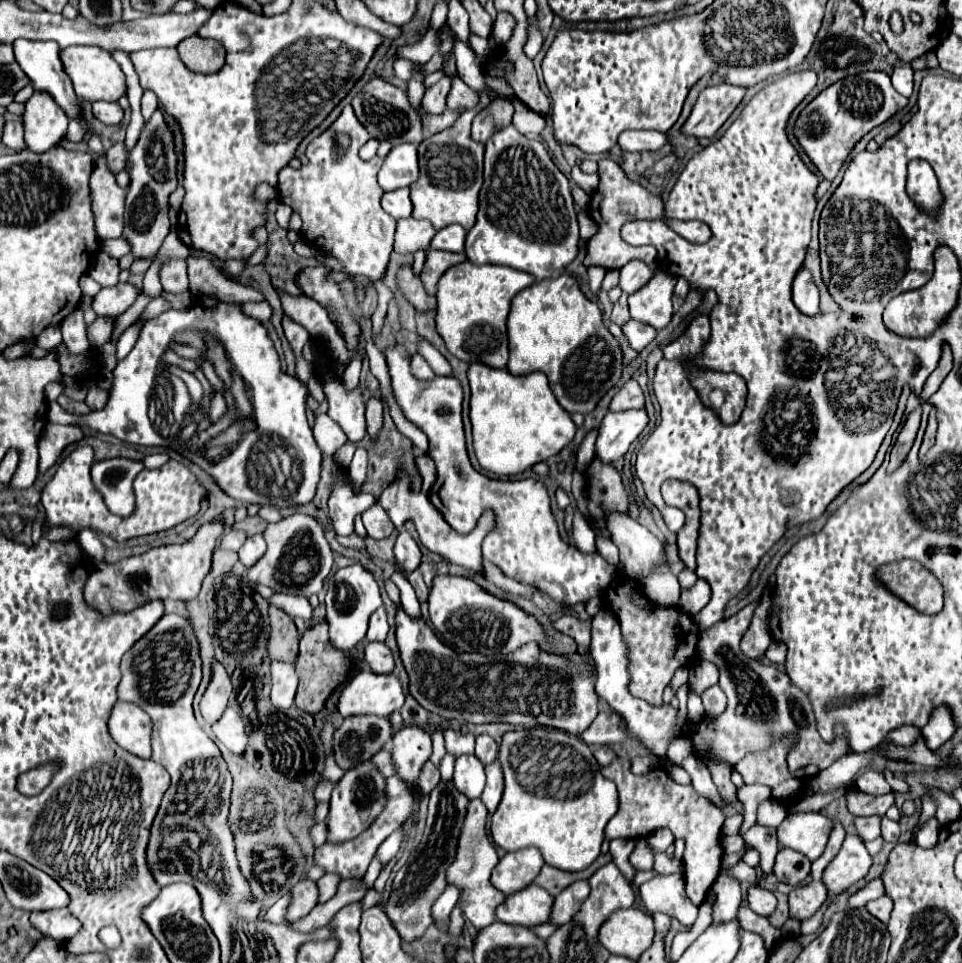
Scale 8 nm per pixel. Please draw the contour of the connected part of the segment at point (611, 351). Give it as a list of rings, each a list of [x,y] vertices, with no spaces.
[[[569,273],[537,281],[531,287],[519,291],[511,303],[507,331],[509,331],[509,353],[511,353],[507,365],[509,373],[511,375],[527,375],[533,371],[545,373],[549,377],[549,385],[557,401],[569,413],[583,413],[583,415],[591,413],[597,407],[599,399],[621,379],[625,367],[621,345],[605,327],[597,303],[589,301],[581,293],[577,279],[571,277]]]

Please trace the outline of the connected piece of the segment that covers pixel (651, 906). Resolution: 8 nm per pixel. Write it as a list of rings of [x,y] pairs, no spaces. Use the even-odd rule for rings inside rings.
[[[659,875],[639,887],[645,907],[655,913],[667,913],[683,927],[691,927],[697,919],[697,907],[685,895],[683,875]]]

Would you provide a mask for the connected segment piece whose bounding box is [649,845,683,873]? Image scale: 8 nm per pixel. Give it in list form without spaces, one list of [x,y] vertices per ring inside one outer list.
[[[649,845],[649,849],[653,851],[653,857],[655,857],[655,871],[657,871],[657,873],[683,873],[683,863],[681,863],[681,861],[669,859],[667,853],[655,851],[651,845]]]

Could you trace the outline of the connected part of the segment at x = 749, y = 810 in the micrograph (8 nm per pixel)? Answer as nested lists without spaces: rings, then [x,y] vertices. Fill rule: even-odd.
[[[743,785],[743,787],[737,787],[737,797],[745,805],[745,817],[753,819],[757,813],[757,805],[769,799],[771,791],[769,787],[763,787],[763,785]]]

